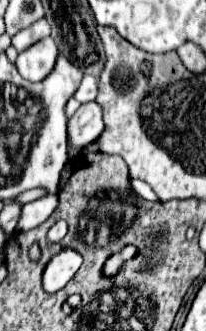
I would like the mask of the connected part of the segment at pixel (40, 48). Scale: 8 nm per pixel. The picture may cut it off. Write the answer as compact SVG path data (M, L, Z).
M45 37L43 41L37 41L35 45L31 45L31 49L23 51L19 57L17 57L17 69L19 69L19 75L31 83L39 83L43 81L55 67L55 61L57 61L57 45L51 37Z

